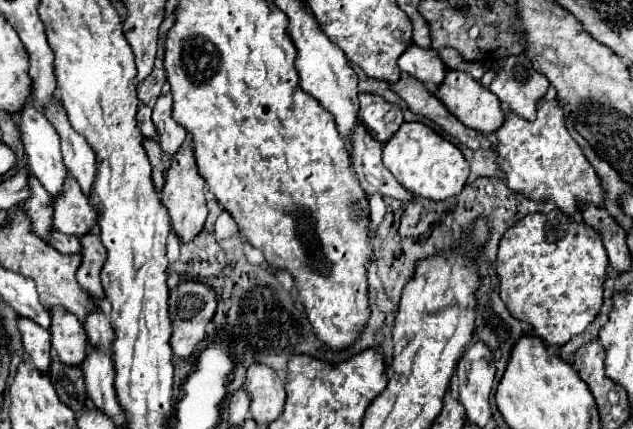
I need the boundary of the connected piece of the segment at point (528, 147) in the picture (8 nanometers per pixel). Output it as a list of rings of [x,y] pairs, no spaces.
[[[556,100],[538,102],[538,118],[534,122],[522,120],[518,114],[508,114],[502,128],[496,132],[498,138],[498,164],[506,172],[506,184],[514,192],[540,202],[552,200],[572,222],[580,214],[580,204],[604,206],[606,190],[602,178],[596,174],[592,164],[584,158],[580,146],[572,140],[564,126],[564,114]]]

